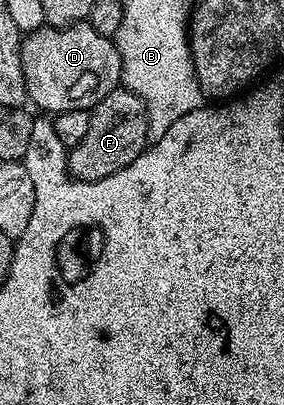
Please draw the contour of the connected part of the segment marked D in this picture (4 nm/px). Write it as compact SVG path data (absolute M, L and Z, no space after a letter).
M84 21L70 27L43 26L29 35L27 32L20 45L27 98L44 110L41 112L86 111L97 107L102 97L121 86L120 54L109 36L98 33Z

